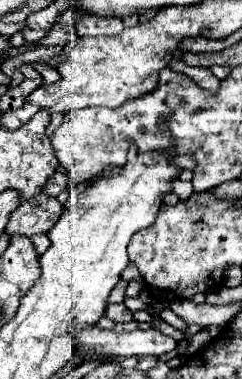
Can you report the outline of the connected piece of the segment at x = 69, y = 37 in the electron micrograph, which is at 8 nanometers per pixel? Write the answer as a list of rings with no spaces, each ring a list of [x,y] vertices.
[[[55,25],[51,31],[49,31],[49,35],[39,43],[39,45],[63,45],[63,47],[67,47],[67,45],[71,45],[71,43],[75,43],[79,39],[79,35],[77,35],[77,31],[75,31],[75,27],[73,25]]]

